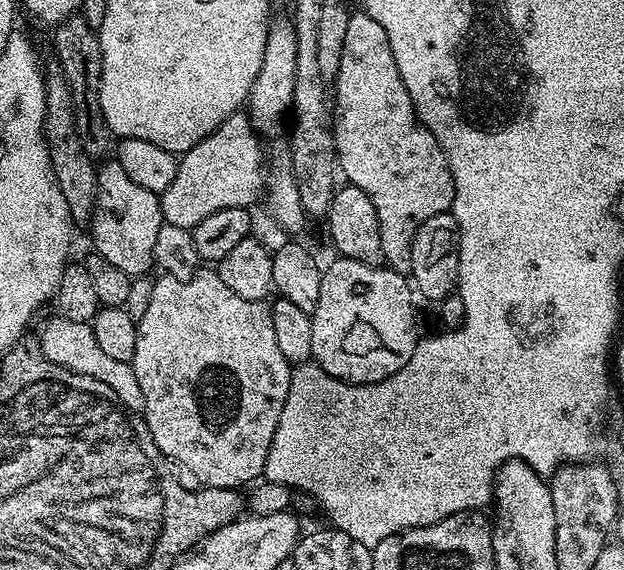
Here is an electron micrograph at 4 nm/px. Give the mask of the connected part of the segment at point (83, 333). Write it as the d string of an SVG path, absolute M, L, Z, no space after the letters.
M54 317L43 327L43 332L37 335L41 349L53 365L61 365L70 371L81 373L85 377L97 377L97 381L105 381L113 389L113 393L122 401L123 406L132 413L143 410L143 398L141 397L141 385L137 385L137 377L133 373L131 364L125 361L117 361L107 356L101 345L97 345L97 337L93 337L93 329L90 323L81 321L69 321L62 317Z

